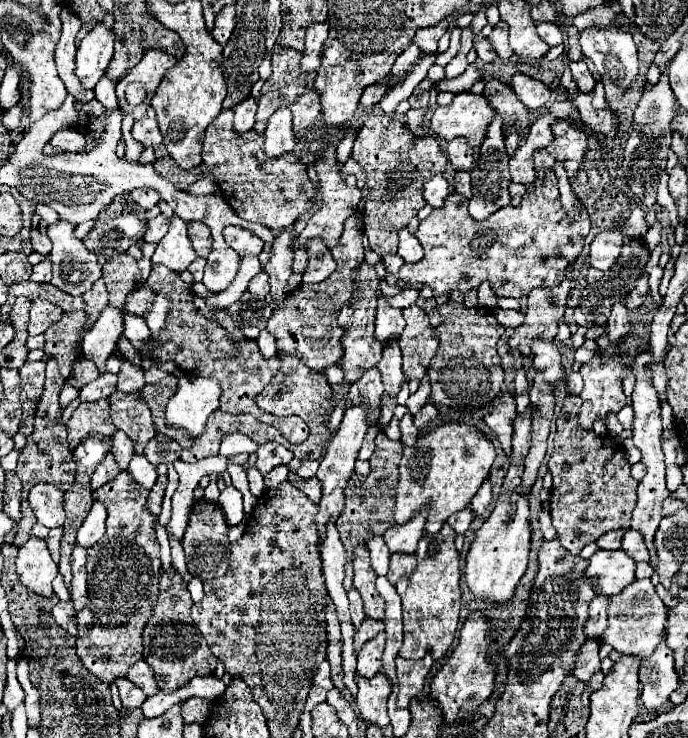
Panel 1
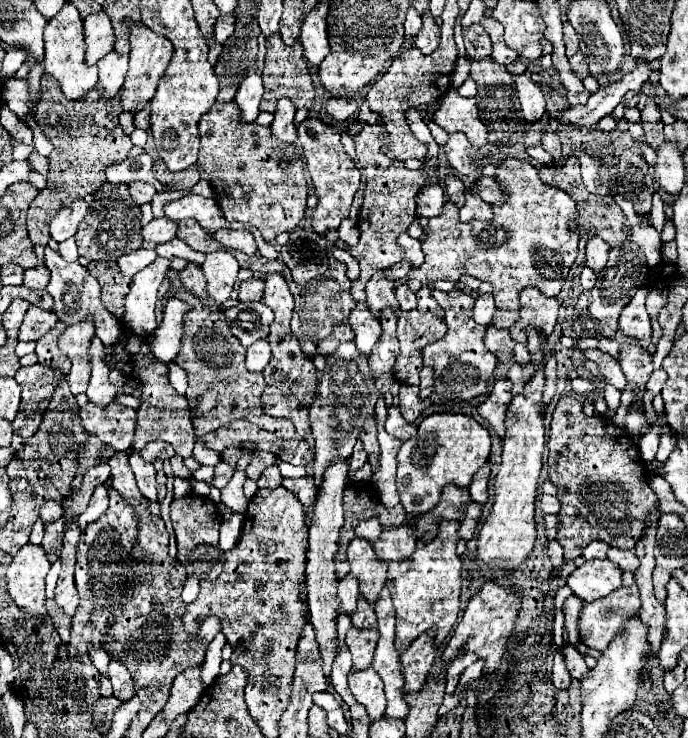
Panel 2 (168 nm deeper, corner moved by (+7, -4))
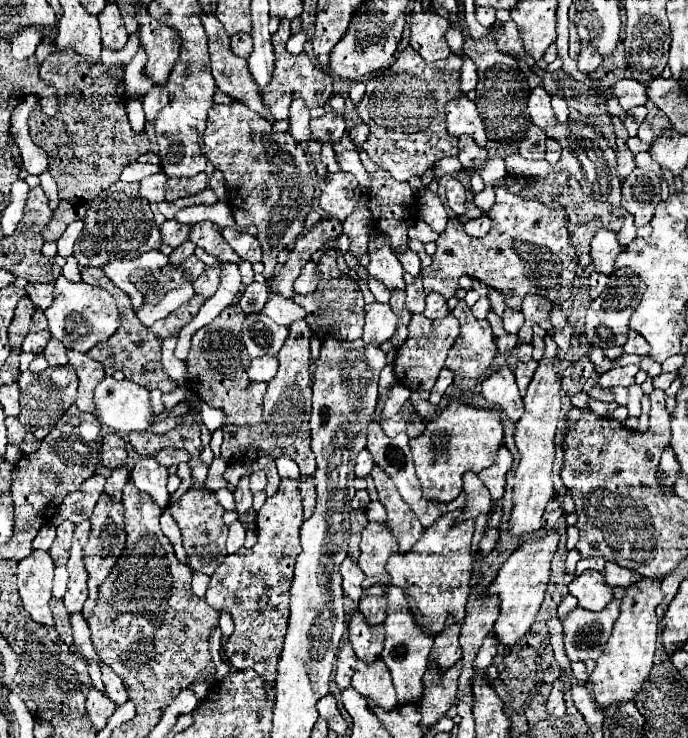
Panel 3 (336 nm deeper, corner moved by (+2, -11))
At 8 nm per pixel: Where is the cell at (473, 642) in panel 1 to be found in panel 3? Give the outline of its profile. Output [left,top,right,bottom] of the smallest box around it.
[487,533,559,649]

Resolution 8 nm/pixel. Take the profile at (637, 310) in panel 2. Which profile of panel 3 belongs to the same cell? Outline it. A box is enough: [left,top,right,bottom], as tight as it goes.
[623,329,651,355]

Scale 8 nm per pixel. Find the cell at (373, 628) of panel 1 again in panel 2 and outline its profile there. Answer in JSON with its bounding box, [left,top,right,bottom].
[350,596,376,628]

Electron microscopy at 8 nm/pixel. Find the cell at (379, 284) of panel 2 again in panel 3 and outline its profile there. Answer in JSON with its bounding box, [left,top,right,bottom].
[367,231,405,291]

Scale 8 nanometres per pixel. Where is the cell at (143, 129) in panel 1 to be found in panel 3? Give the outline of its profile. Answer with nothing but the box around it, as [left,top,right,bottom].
[143,85,169,123]

